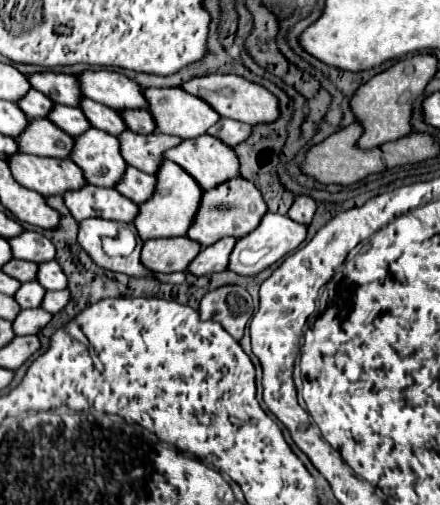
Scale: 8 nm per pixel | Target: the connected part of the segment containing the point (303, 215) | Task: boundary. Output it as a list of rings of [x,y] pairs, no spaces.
[[[297,197],[297,201],[293,203],[293,207],[289,209],[289,217],[295,221],[295,223],[311,223],[313,215],[315,215],[315,209],[317,209],[317,203],[311,199],[311,197]]]

